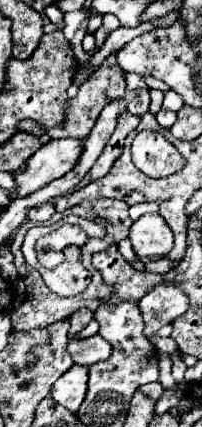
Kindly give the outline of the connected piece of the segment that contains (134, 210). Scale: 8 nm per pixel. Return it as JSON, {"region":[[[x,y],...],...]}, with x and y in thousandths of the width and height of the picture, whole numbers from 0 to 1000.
{"region":[[[713,473],[713,478],[663,478],[644,482],[644,511],[673,520],[693,506],[733,501],[733,496],[782,496],[782,482],[772,478],[743,478],[743,473]]]}

